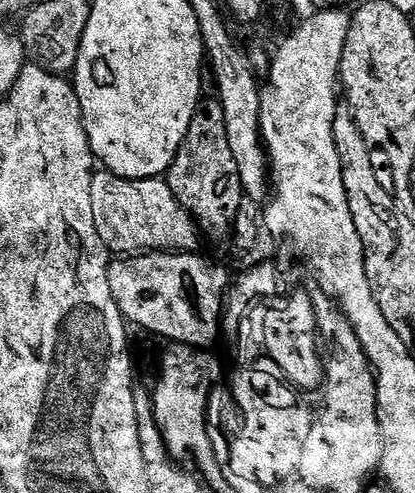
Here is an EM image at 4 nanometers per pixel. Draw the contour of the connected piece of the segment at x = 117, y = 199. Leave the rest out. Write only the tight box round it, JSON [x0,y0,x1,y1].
[91,172,203,256]

